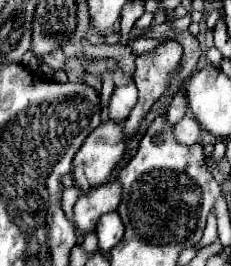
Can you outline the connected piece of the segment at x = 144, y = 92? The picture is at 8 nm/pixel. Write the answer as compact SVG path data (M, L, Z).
M166 41L152 49L150 53L136 57L134 83L138 87L138 103L126 119L126 139L136 133L140 119L148 113L152 103L164 93L170 83L170 75L176 71L182 57L182 47L178 41Z

